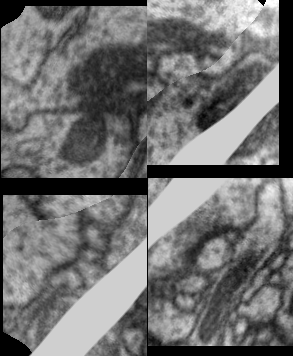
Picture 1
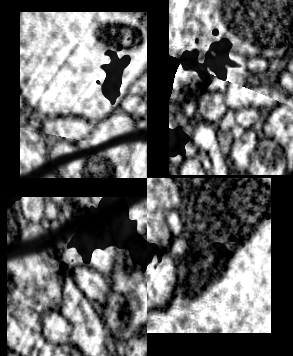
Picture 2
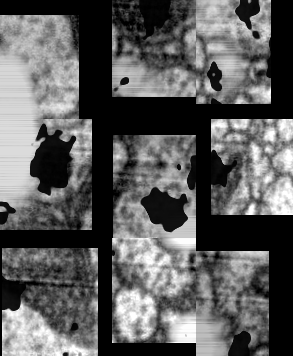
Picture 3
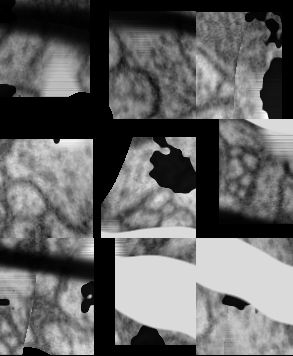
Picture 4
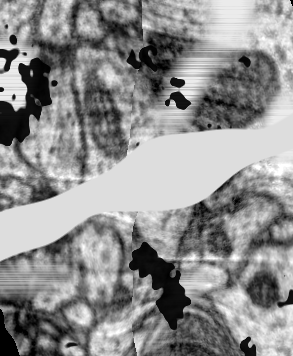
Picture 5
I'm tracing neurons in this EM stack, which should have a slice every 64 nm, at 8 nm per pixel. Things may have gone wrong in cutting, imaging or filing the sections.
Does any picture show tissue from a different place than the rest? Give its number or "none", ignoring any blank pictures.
none

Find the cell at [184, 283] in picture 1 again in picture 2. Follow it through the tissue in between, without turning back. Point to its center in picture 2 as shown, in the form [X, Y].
[242, 152]

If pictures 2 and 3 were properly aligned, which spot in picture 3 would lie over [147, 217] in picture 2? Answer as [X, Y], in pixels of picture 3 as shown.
[137, 247]

